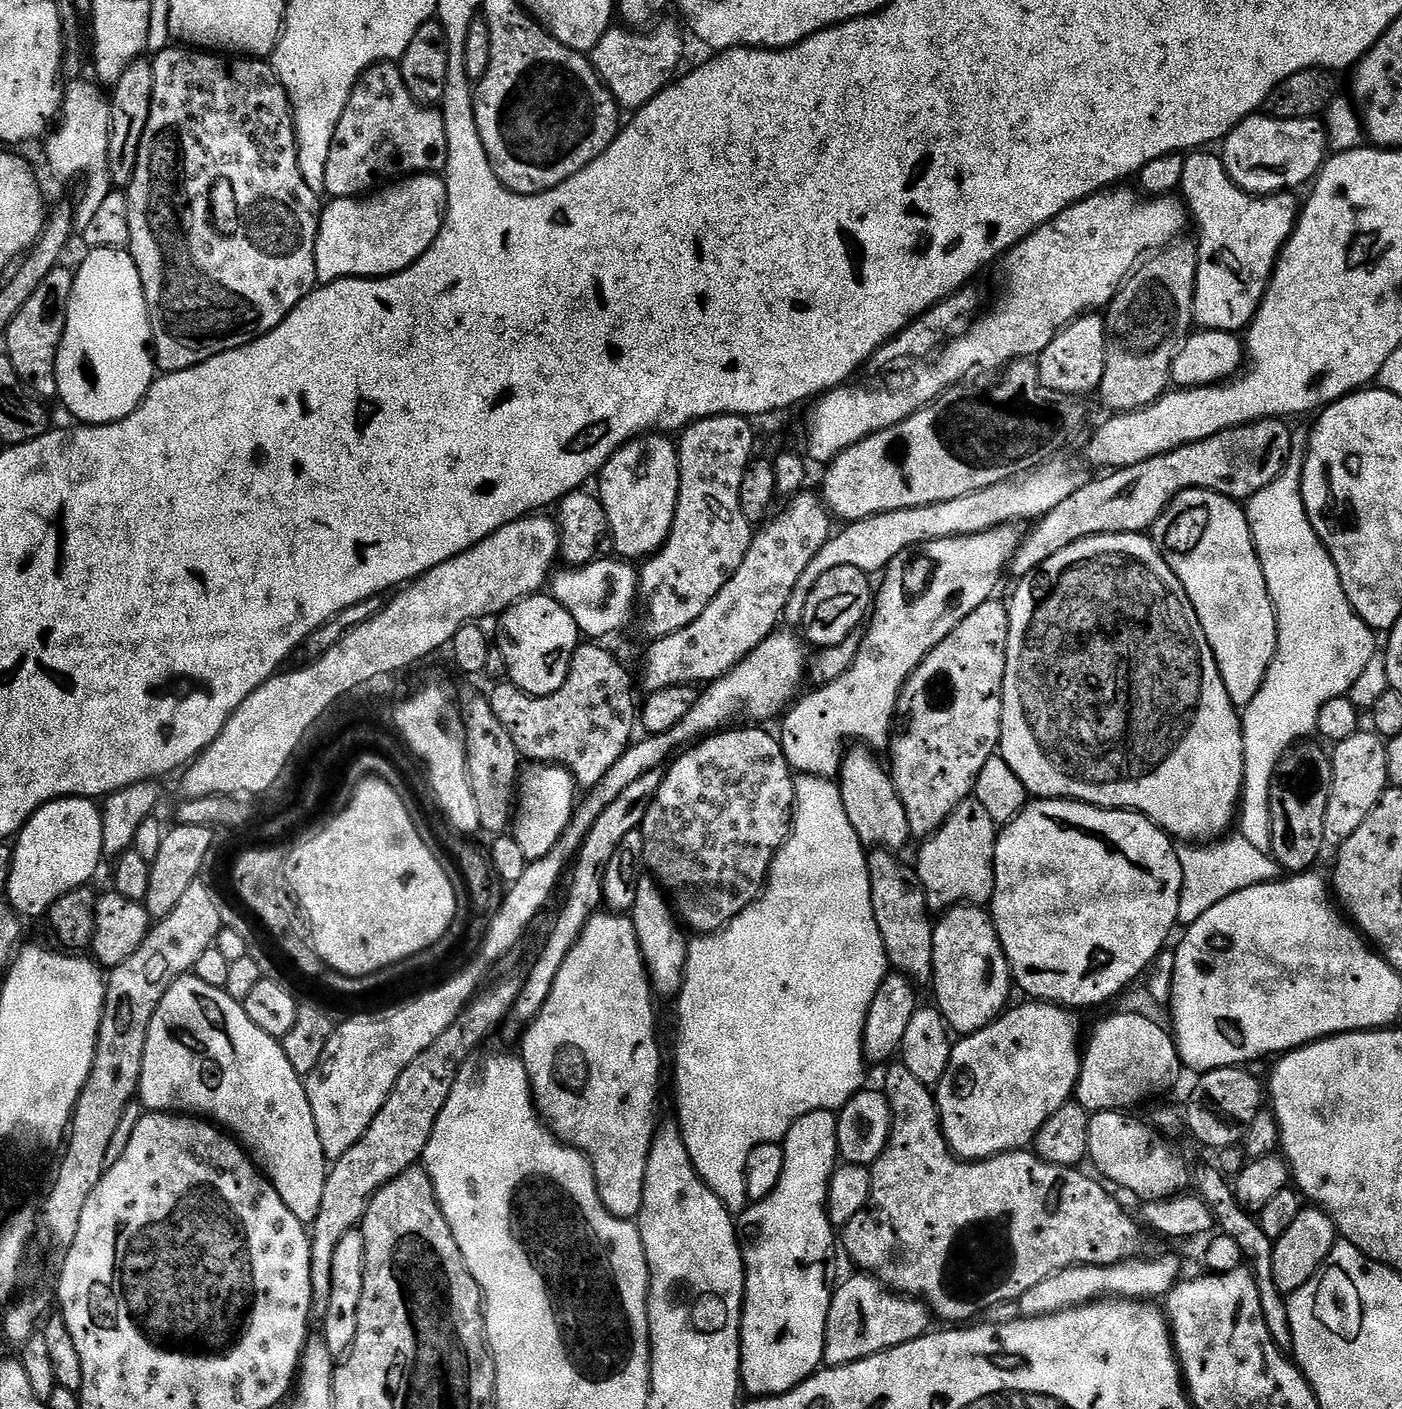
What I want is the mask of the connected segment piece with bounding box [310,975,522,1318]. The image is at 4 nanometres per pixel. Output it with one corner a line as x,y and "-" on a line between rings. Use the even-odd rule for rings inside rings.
519,975
504,976
501,980
494,981
488,989
485,987
464,1009
464,1013
454,1021
450,1030
434,1038
434,1042
430,1042
430,1046
426,1046
426,1050
422,1050
422,1054
418,1054
418,1058
414,1058
414,1062
410,1062
410,1066
402,1070
390,1098
386,1098
386,1106
378,1110
366,1134
362,1134
362,1138
358,1138
358,1142
354,1142
354,1146
350,1146
350,1150
346,1150
346,1154
342,1154
342,1158
335,1160
329,1167
326,1186
322,1186
322,1206
318,1206
318,1218
314,1218
314,1222
310,1225
310,1290
313,1317
322,1318
328,1309
330,1286
333,1285
334,1280
334,1250
338,1250
338,1242
342,1242
342,1237
350,1234
350,1230
357,1227
363,1220
368,1203
378,1189
401,1176
407,1168
421,1163
426,1146
430,1142
430,1134
434,1130
434,1122
438,1114
442,1114
442,1106
446,1106
446,1098
450,1098
450,1090
454,1090
454,1082
458,1078
460,1069
469,1063
468,1055
483,1040
490,1039
503,1026
507,1016
513,1015
520,997
521,983

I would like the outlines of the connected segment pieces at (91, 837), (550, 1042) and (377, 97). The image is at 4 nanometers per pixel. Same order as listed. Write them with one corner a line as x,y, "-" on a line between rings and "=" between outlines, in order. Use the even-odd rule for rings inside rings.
78,796
52,800
43,804
15,837
6,899
21,917
47,917
49,906
62,898
62,894
85,887
104,859
102,818
97,801
=
600,910
592,915
590,922
586,922
578,942
572,947
570,954
566,954
566,962
562,962
562,970
558,970
558,978
554,978
550,998
546,998
546,1006
542,1006
540,1013
525,1027
528,1029
524,1032
522,1059
528,1071
528,1081
532,1084
532,1099
536,1101
536,1110
540,1114
540,1119
548,1125
549,1132
561,1144
568,1144
588,1157
592,1169
596,1172
598,1194
606,1210
610,1210
610,1214
614,1214
620,1220
635,1221
640,1215
642,1190
646,1178
646,1158
650,1154
652,1139
658,1127
656,1115
660,1112
660,1071
664,1068
664,1060
660,1057
660,1036
656,1033
656,1003
658,1000
652,991
652,982
648,968
644,965
644,955
638,946
631,915
=
395,63
375,64
364,71
354,86
346,102
346,110
342,110
342,118
334,130
334,142
330,142
330,158
326,158
324,192
337,200
351,196
361,197
371,193
377,186
397,178
413,174
443,173
447,161
448,143
443,112
435,107
419,104
413,98

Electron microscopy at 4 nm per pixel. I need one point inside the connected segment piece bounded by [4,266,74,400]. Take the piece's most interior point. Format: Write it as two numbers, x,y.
32,340

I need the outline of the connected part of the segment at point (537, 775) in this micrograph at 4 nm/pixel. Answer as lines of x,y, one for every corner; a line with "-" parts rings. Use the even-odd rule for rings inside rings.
532,762
517,779
517,803
528,812
513,811
512,835
529,861
546,856
557,844
571,819
578,800
578,789
572,775
559,764
-
577,795
577,796
576,796

